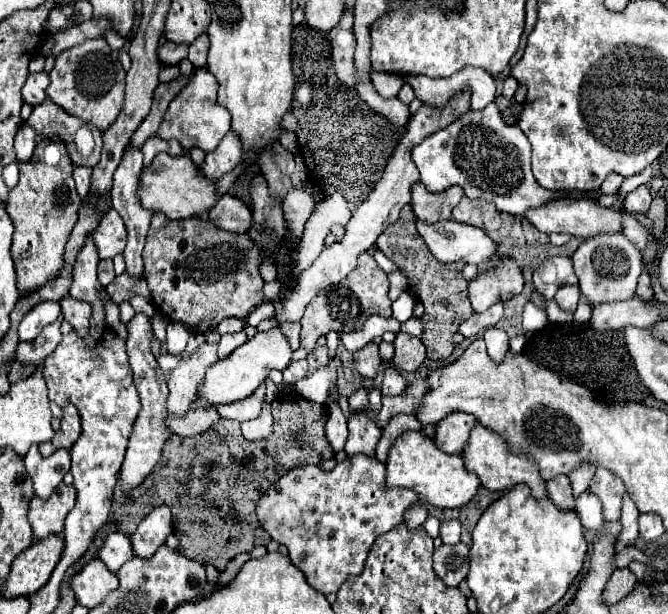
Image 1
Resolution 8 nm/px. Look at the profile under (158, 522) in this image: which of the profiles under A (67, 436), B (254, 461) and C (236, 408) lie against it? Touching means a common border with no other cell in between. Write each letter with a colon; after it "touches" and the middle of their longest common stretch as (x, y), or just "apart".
A: apart
B: touches (152, 509)
C: apart

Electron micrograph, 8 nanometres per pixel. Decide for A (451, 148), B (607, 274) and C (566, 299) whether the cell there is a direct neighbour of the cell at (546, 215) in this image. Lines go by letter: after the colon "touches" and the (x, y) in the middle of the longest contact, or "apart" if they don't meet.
A: touches (544, 204)
B: touches (602, 234)
C: apart

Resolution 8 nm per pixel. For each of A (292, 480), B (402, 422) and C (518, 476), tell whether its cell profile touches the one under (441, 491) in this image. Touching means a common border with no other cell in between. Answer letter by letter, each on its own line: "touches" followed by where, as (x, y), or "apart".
A: touches (398, 487)
B: touches (396, 438)
C: touches (470, 470)

